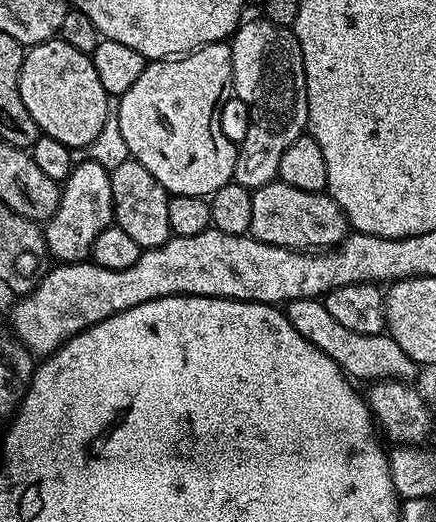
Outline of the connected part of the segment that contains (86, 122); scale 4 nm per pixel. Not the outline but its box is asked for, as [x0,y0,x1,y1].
[18,37,112,149]

